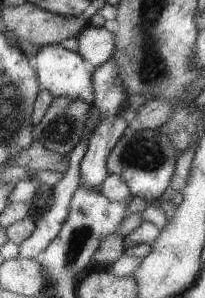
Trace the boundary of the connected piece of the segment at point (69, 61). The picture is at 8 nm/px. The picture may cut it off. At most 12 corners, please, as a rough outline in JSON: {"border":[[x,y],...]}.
{"border":[[61,44],[41,47],[35,68],[54,97],[95,100],[94,70]]}

